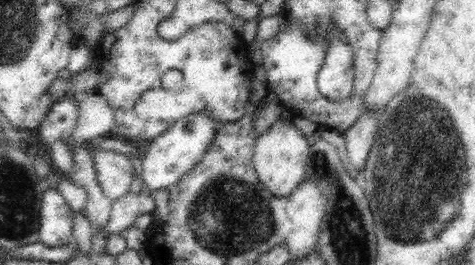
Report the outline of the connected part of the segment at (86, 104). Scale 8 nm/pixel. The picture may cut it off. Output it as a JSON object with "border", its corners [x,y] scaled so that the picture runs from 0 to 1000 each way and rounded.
{"border":[[[185,340],[173,362],[166,366],[166,438],[158,475],[158,498],[154,498],[154,532],[158,547],[173,532],[187,528],[196,513],[213,513],[229,502],[242,483],[242,419],[234,408],[234,396],[213,362],[202,340]]]}

